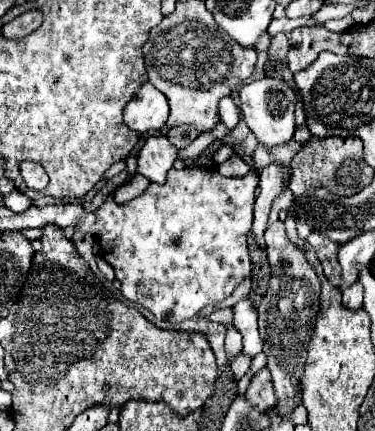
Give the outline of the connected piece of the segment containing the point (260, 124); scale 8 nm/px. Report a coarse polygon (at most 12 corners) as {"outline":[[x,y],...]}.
{"outline":[[279,77],[243,85],[241,113],[271,151],[295,133],[295,93]]}

